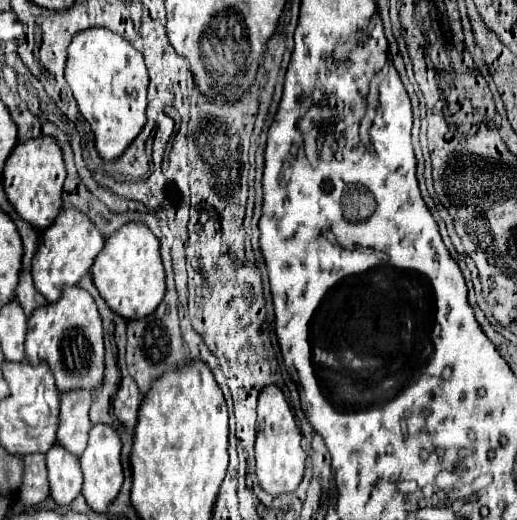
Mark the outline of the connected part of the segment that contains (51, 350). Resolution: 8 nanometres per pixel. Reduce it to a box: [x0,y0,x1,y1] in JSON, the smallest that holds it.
[25,285,105,393]

